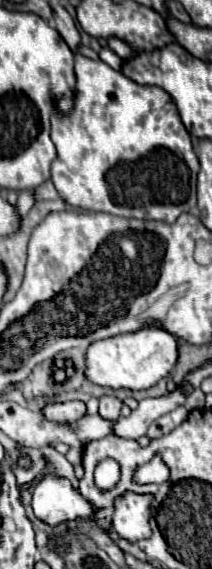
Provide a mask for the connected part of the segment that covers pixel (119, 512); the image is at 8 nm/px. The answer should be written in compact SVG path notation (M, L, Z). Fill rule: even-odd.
M124 494L122 500L114 502L114 530L126 538L126 540L142 540L150 536L150 496L140 496L140 494Z

